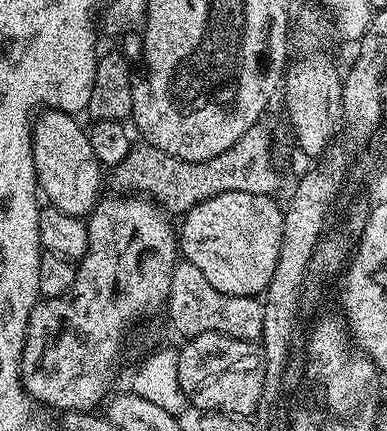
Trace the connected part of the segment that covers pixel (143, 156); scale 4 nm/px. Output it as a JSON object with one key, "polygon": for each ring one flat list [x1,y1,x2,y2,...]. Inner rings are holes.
{"polygon":[[264,125,251,127,238,137,234,145,230,145,230,149,226,149,226,153,218,153,218,157,210,157,201,163,182,161,170,157,170,153,162,153,162,149,136,145,126,161,111,168,110,175,117,192,150,199,157,207,176,217,183,216,184,212,210,197,218,197,218,193,275,196,280,187,280,171,272,160,272,135]]}

